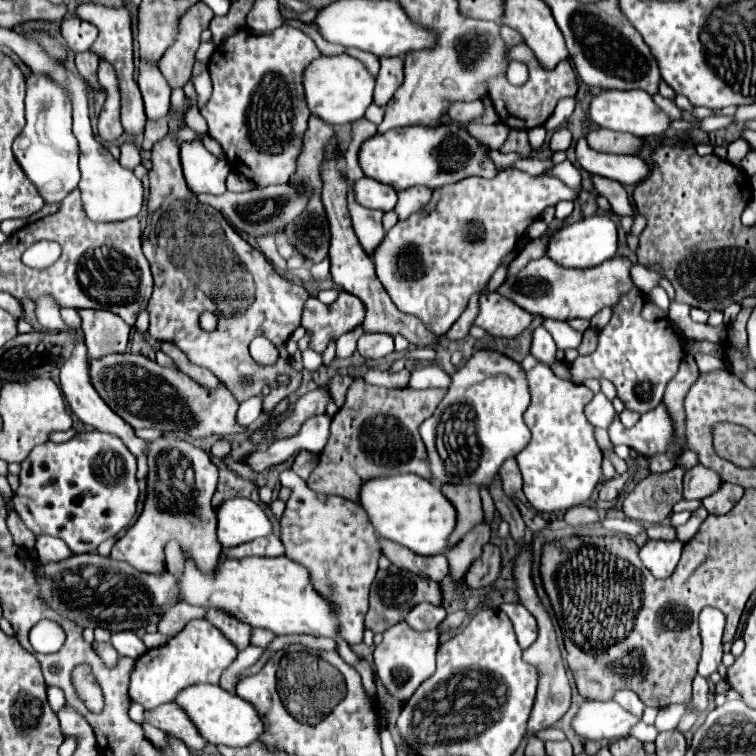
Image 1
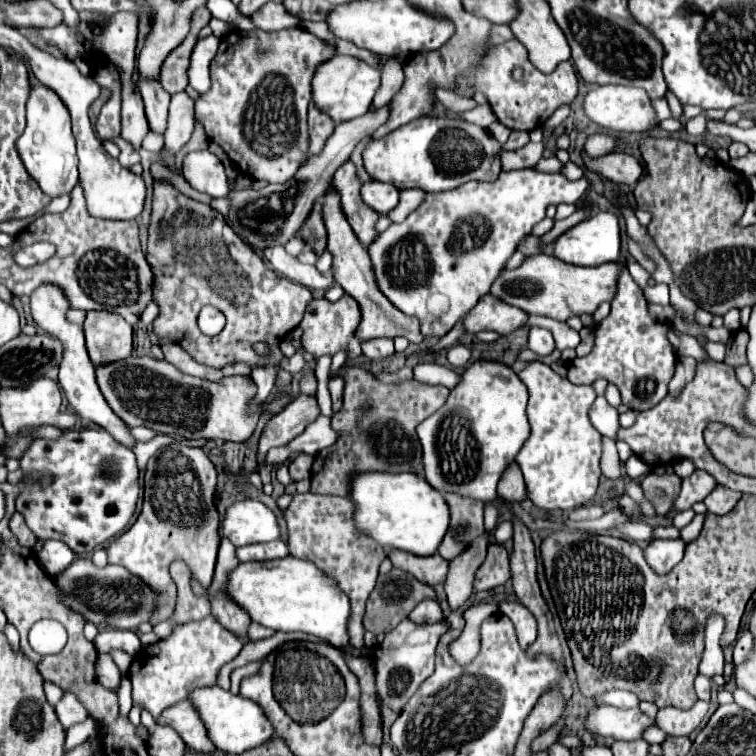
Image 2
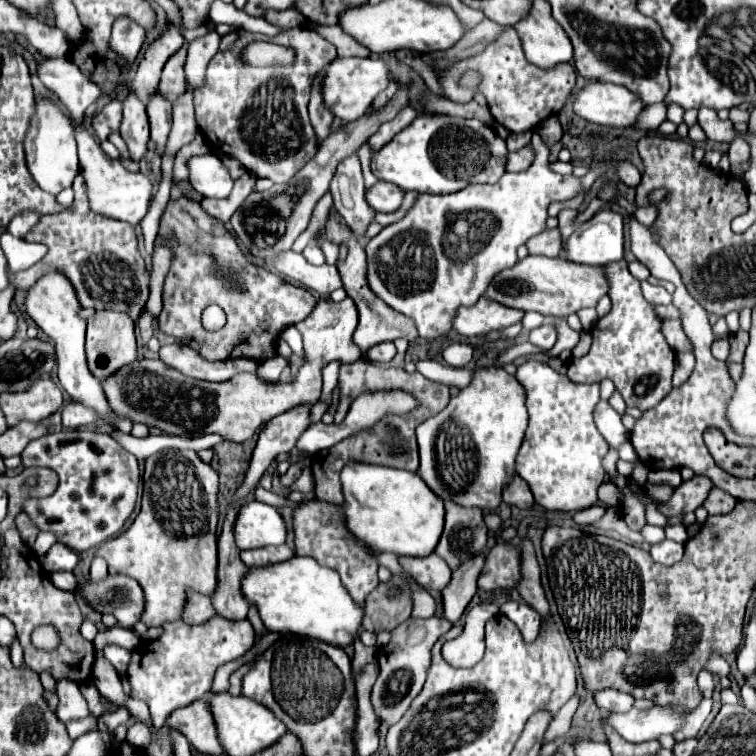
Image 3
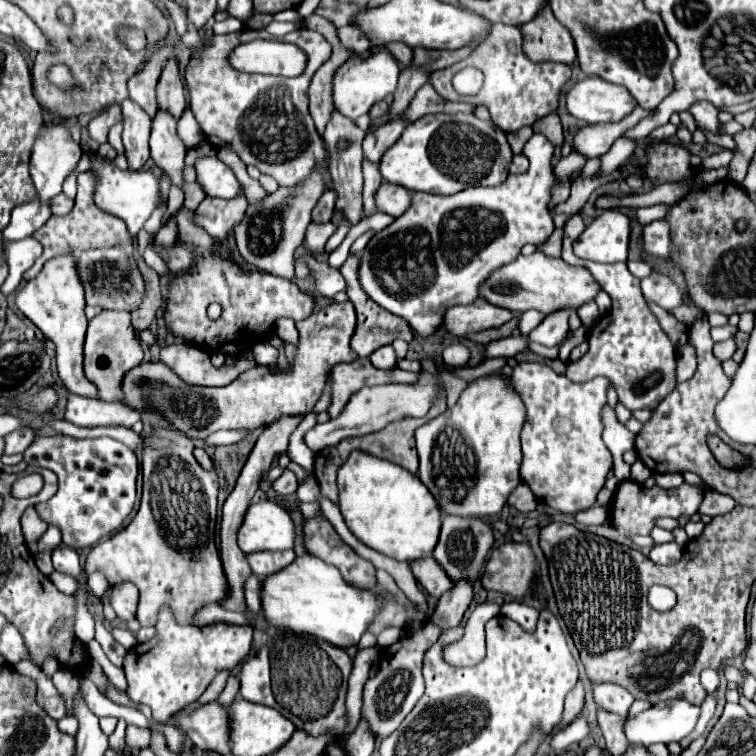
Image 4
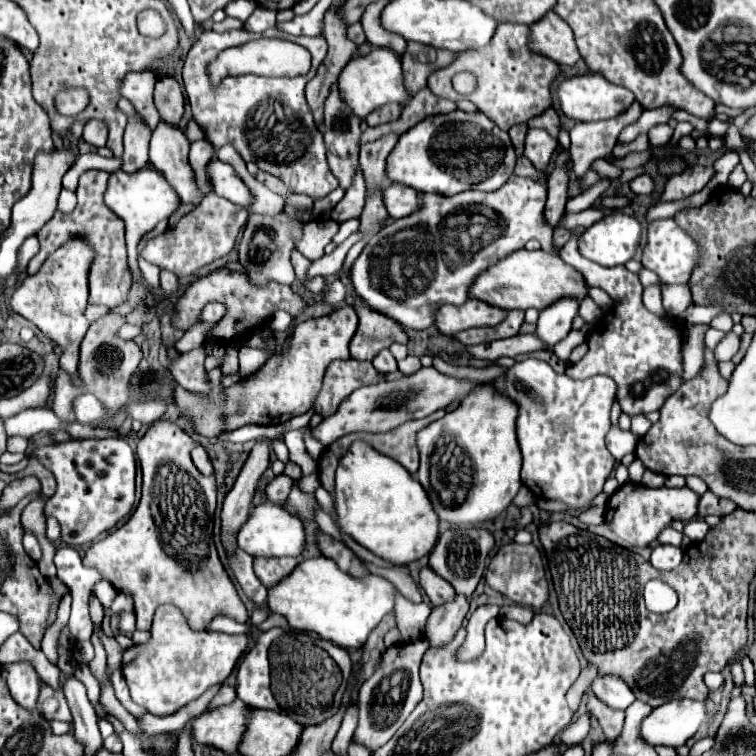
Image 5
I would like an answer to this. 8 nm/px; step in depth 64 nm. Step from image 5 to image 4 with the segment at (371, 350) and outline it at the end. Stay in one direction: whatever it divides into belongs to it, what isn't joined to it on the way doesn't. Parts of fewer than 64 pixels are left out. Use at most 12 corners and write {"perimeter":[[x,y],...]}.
{"perimeter":[[358,260],[340,272],[358,326],[352,350],[368,358],[396,338],[410,342],[406,320],[392,316],[362,292]]}

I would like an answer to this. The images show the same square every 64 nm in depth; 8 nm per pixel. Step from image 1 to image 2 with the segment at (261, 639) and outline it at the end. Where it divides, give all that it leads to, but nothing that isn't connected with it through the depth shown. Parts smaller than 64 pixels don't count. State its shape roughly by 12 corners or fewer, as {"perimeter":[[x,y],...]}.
{"perimeter":[[252,622],[248,628],[250,640],[272,636],[270,628]]}

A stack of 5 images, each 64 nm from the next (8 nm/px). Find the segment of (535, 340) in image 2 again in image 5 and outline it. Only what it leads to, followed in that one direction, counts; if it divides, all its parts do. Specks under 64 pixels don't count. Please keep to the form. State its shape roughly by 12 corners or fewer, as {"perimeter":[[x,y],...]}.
{"perimeter":[[562,296],[540,312],[536,334],[554,346],[572,330],[580,300]]}

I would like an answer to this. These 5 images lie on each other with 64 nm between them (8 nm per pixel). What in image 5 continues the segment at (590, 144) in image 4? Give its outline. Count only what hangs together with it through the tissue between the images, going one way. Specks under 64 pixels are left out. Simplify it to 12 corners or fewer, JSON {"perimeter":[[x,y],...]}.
{"perimeter":[[634,102],[614,120],[576,122],[570,156],[576,176],[612,152],[620,130],[636,122]]}

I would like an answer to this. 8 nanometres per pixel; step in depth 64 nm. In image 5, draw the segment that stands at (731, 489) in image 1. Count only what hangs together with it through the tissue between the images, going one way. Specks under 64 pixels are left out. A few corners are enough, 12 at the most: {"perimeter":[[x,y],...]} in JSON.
{"perimeter":[[710,490],[700,498],[698,516],[726,516],[736,506],[714,496]]}

